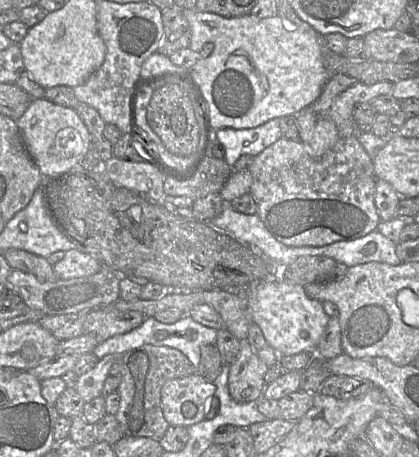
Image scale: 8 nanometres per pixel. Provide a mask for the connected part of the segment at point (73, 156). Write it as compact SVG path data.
M46 98L32 100L24 115L17 121L21 137L45 182L58 182L77 167L91 147L90 133L72 108L57 105Z

